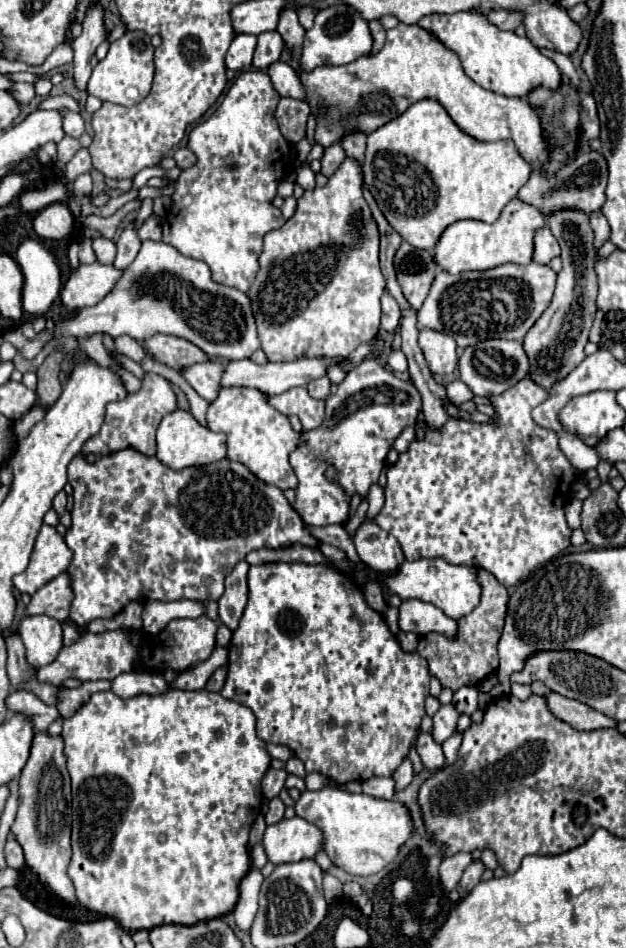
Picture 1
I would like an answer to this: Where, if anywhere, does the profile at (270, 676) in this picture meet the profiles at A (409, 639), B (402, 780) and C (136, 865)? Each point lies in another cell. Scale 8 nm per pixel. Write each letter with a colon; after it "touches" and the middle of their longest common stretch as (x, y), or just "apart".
A: touches (402, 647)
B: touches (399, 764)
C: touches (250, 710)

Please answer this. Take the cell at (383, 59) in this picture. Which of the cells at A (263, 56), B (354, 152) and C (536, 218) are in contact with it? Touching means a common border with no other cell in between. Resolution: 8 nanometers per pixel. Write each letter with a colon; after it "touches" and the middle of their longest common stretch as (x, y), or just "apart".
A: touches (281, 36)
B: touches (351, 134)
C: apart

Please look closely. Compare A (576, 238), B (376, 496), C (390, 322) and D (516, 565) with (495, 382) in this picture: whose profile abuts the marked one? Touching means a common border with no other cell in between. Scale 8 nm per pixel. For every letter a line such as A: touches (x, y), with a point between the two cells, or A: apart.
A: touches (528, 357)
B: apart
C: apart
D: touches (509, 388)

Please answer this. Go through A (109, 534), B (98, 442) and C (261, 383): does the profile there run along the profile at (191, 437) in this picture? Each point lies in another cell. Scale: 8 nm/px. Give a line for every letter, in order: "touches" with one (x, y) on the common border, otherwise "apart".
A: touches (186, 466)
B: touches (157, 428)
C: apart

